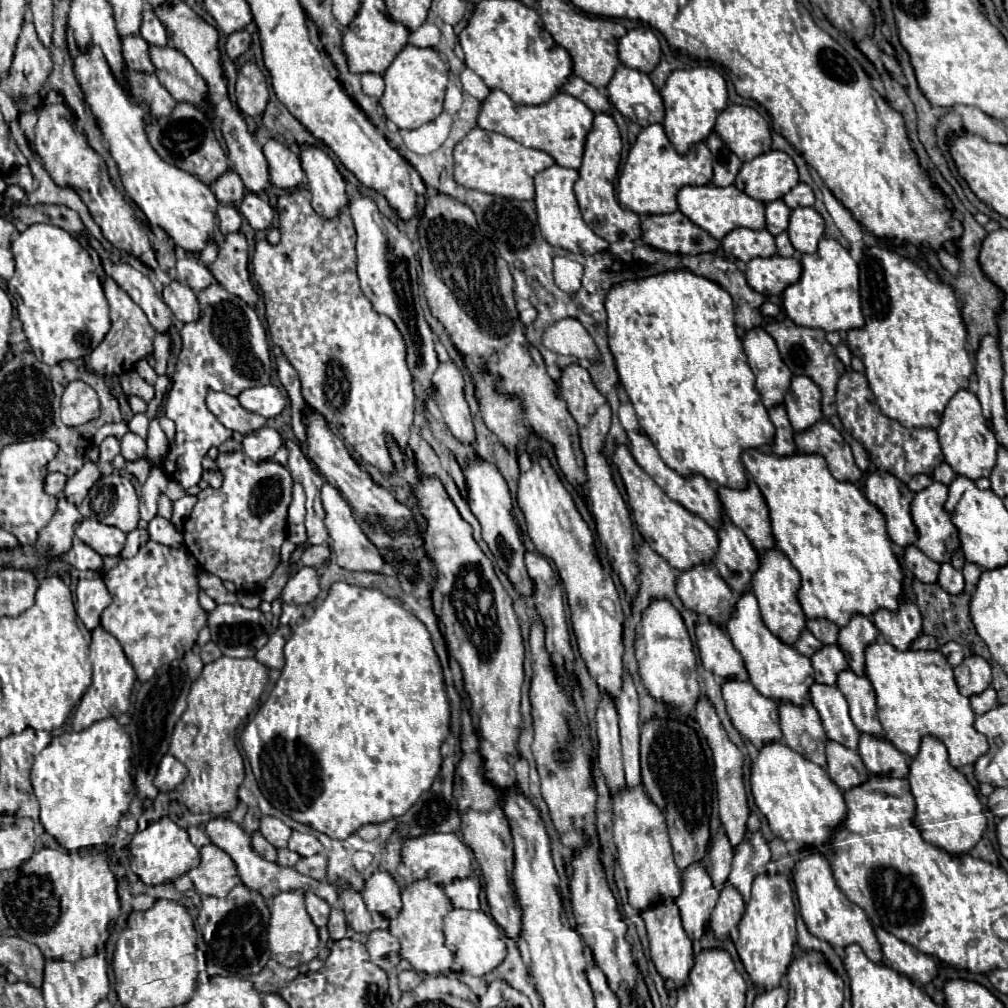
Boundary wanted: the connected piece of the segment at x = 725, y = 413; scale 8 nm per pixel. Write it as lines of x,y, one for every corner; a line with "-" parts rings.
681,268
611,286
605,308
609,348
619,380
627,390
643,432
657,448
661,460
681,476
701,474
719,486
745,488
747,474
741,464
741,452
771,444
775,428
759,398
755,376
747,366
741,340
735,332
729,292
713,280

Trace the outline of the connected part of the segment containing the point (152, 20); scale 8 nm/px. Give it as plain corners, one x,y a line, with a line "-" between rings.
151,4
143,6
143,24
141,24
141,36
153,44
153,46
167,46
169,34
163,26
163,22
157,18
155,10

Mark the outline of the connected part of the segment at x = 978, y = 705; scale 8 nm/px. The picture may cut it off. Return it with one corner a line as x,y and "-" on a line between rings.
987,688
985,692
971,696
971,708
973,708
973,712
975,712
977,716
979,716
979,714
985,714
985,712
991,710
995,704
997,704
997,694
995,694
993,688

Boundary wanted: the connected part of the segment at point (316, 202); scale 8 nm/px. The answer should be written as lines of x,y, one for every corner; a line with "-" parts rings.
301,146
301,166
313,196
313,210
323,218
337,218
349,206
349,196
333,160
319,148

